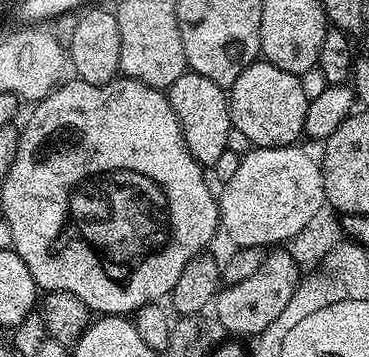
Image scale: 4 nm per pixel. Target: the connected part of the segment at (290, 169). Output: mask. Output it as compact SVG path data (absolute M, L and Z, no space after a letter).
M297 144L289 147L254 147L242 155L233 178L222 185L217 198L220 227L234 247L269 248L280 245L277 244L279 242L288 243L325 205L322 167L316 157L314 159L299 147Z

